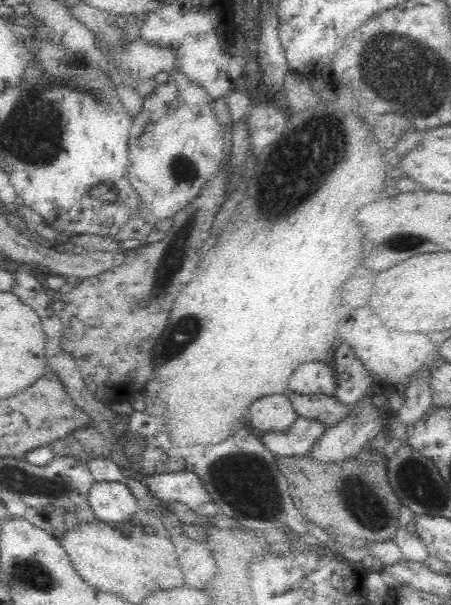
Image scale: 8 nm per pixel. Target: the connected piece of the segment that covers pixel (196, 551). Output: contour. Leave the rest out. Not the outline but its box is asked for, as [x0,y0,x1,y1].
[173,535,216,588]

